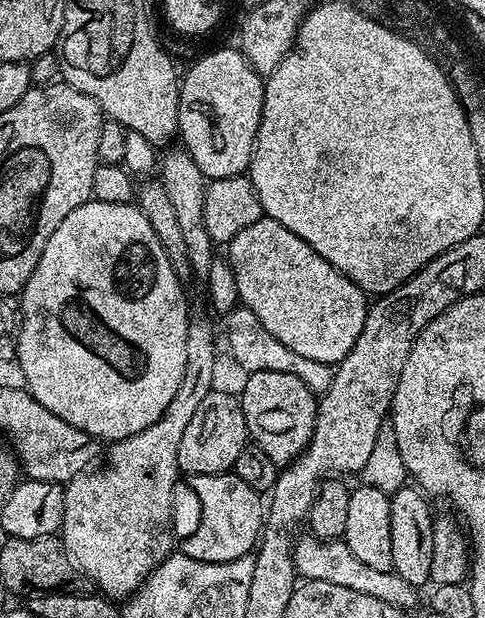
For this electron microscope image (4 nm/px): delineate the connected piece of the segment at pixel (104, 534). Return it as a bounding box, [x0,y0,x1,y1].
[61,316,215,601]

